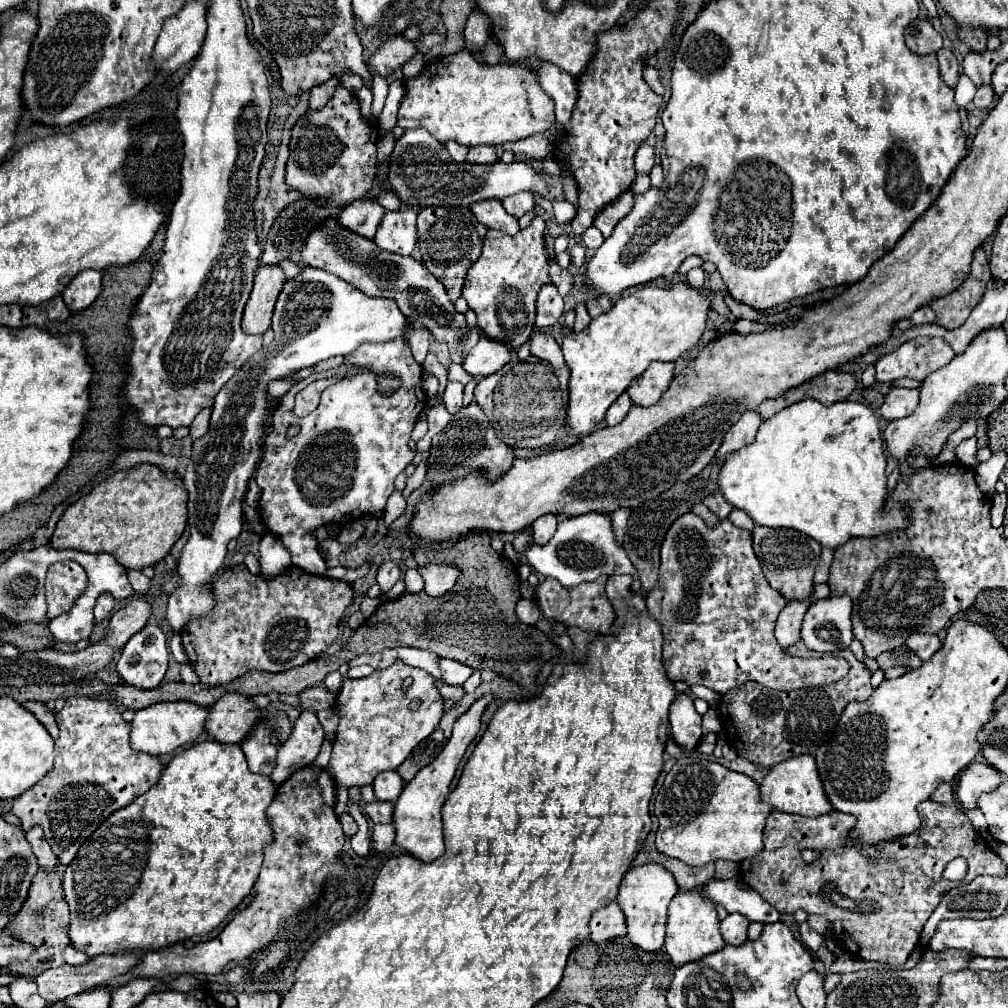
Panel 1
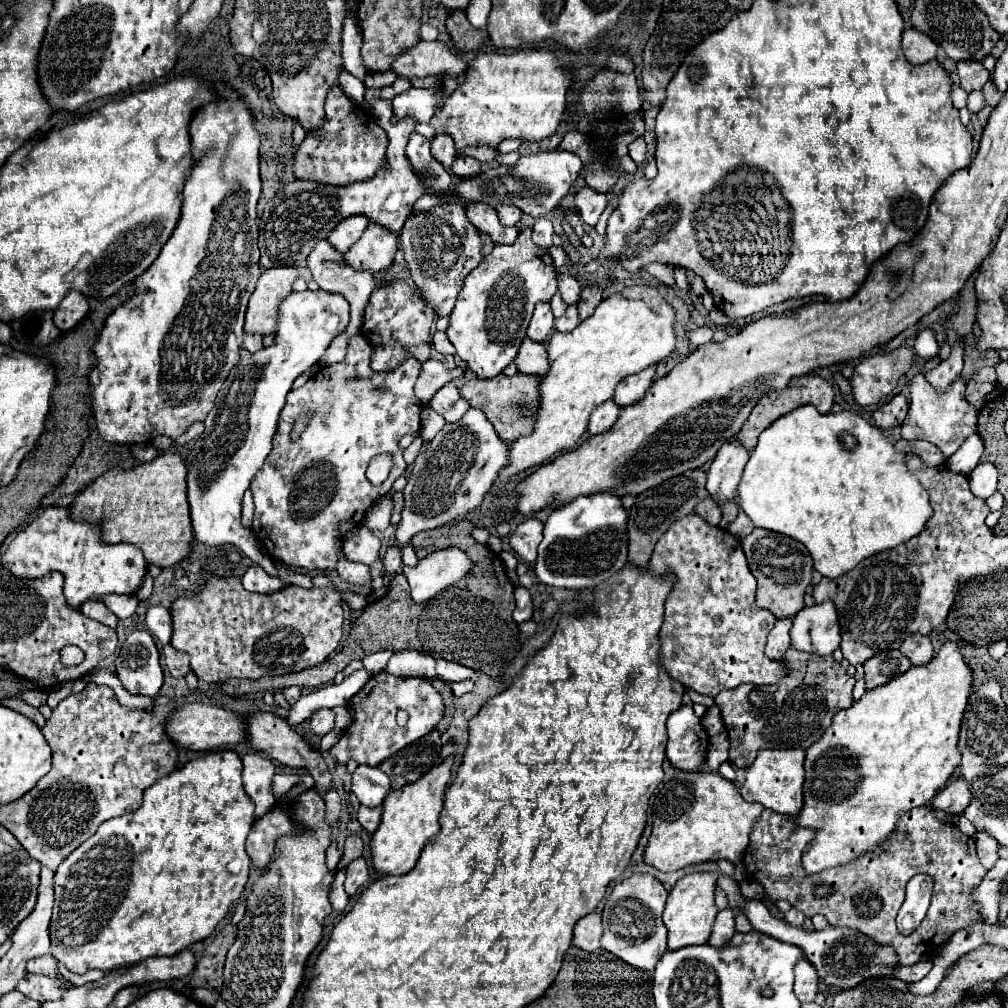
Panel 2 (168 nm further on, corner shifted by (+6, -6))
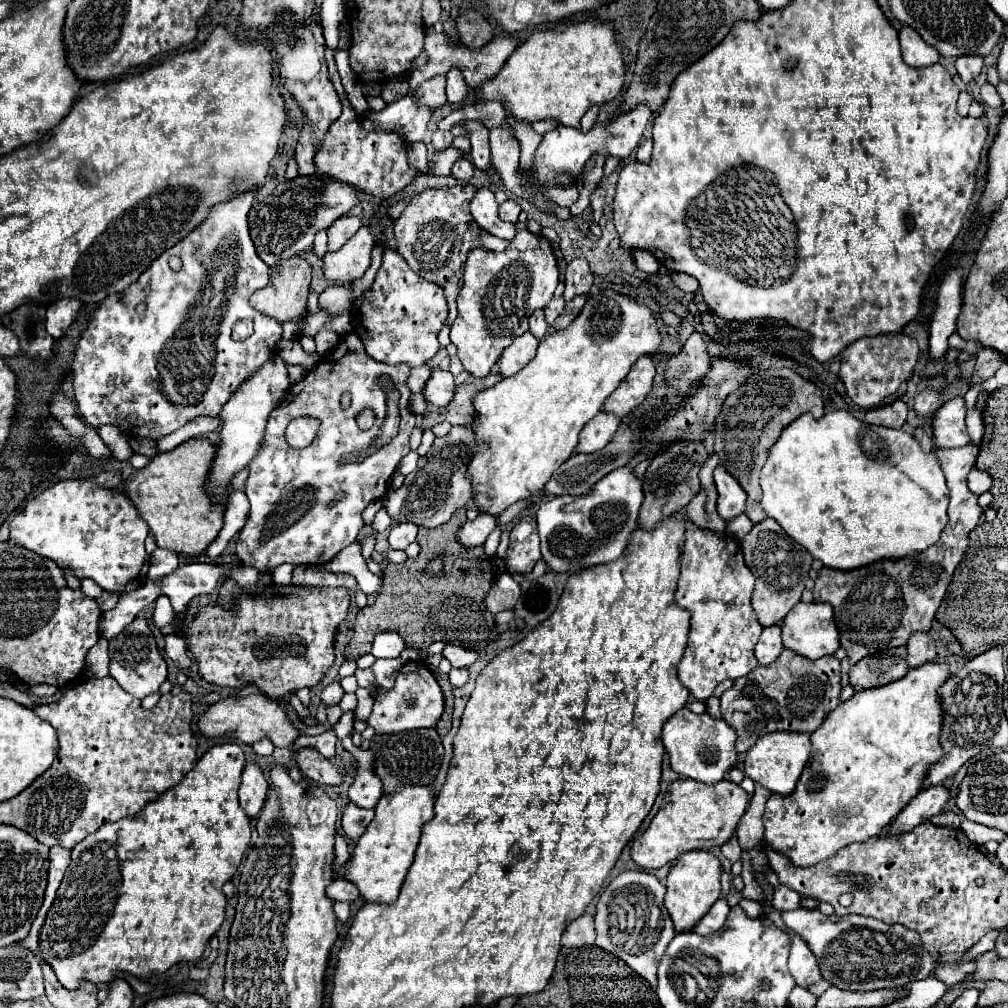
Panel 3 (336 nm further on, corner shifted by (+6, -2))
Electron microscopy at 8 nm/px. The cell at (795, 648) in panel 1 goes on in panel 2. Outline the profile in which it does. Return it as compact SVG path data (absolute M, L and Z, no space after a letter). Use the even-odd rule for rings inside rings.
M790 647L785 653L785 663L791 675L781 685L739 685L715 697L731 743L729 763L747 767L763 749L809 749L831 725L833 715L853 705L855 677L831 655L819 657Z

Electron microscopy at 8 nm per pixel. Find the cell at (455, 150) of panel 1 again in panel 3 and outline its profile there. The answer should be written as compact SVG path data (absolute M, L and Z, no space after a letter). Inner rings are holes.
M435 131L431 143L433 143L433 149L435 149L435 151L443 151L443 149L451 147L451 141L453 141L451 131Z

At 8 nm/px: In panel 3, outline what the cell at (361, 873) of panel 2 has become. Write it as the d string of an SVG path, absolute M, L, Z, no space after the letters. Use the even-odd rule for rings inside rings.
M337 879L327 887L327 897L333 899L333 901L351 903L351 901L355 901L359 897L359 891L357 891L357 887L353 883L349 883L345 879Z

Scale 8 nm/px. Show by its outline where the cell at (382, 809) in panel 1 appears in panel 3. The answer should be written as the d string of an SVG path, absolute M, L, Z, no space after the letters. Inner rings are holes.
M349 803L343 809L341 827L343 827L343 831L345 831L345 835L349 839L355 839L357 841L365 833L367 825L371 823L371 819L373 819L373 809L361 809L361 807Z

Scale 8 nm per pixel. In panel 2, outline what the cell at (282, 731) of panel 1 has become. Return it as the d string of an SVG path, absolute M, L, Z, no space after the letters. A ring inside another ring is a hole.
M245 755L243 759L243 787L247 795L255 801L255 819L265 815L275 799L271 795L271 779L275 775L275 765L263 755Z

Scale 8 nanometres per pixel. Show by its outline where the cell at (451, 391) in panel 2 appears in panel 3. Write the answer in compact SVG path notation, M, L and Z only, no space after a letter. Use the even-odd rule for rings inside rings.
M433 369L431 377L427 379L425 389L423 389L425 401L431 403L433 407L445 407L453 399L453 393L455 393L453 375L443 369Z

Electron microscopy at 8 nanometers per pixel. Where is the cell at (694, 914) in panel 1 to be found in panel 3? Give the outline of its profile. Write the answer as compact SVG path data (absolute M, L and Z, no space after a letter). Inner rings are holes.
M703 849L687 851L673 861L669 875L665 879L665 887L667 887L665 907L667 907L673 923L675 923L675 931L691 931L693 925L697 925L697 921L721 897L719 875L721 875L719 859L713 853L703 851Z

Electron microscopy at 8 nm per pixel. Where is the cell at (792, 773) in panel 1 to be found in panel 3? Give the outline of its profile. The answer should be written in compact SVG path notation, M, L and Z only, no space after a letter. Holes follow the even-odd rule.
M795 731L767 733L765 737L757 739L757 743L749 749L749 753L745 753L745 759L743 759L745 769L743 771L755 783L765 785L771 793L789 795L789 793L793 793L801 771L809 761L809 753L811 753L809 733L795 733Z

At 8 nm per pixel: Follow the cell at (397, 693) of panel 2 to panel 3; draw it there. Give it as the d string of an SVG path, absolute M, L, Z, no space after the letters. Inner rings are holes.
M411 661L399 669L397 685L393 691L389 691L389 693L377 691L375 705L373 705L373 711L367 719L367 725L373 727L377 733L411 731L411 729L421 729L421 727L435 727L441 713L443 713L443 693L441 693L437 679L433 677L433 673L423 663ZM409 697L415 699L415 707L407 707L405 701Z

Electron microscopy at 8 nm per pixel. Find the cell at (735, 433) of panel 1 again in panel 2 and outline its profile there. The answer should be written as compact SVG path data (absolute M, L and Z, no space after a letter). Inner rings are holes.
M729 441L721 445L707 471L707 489L715 499L735 499L735 489L741 481L743 467L749 459L749 453L739 441Z

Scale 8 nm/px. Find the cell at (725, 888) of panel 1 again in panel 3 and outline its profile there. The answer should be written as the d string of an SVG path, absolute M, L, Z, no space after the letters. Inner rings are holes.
M793 909L781 913L785 925L801 935L817 955L821 975L845 991L875 991L907 987L913 981L933 975L937 961L923 947L921 935L905 925L887 925L873 917L847 915L827 917L819 909Z

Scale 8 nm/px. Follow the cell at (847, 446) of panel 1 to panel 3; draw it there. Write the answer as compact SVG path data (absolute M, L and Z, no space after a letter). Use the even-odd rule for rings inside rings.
M831 411L821 419L813 419L811 413L797 417L773 445L769 461L761 469L761 489L767 517L775 519L825 567L841 571L925 551L949 521L949 489L935 453L925 453L917 439L903 429L867 425L847 411Z

